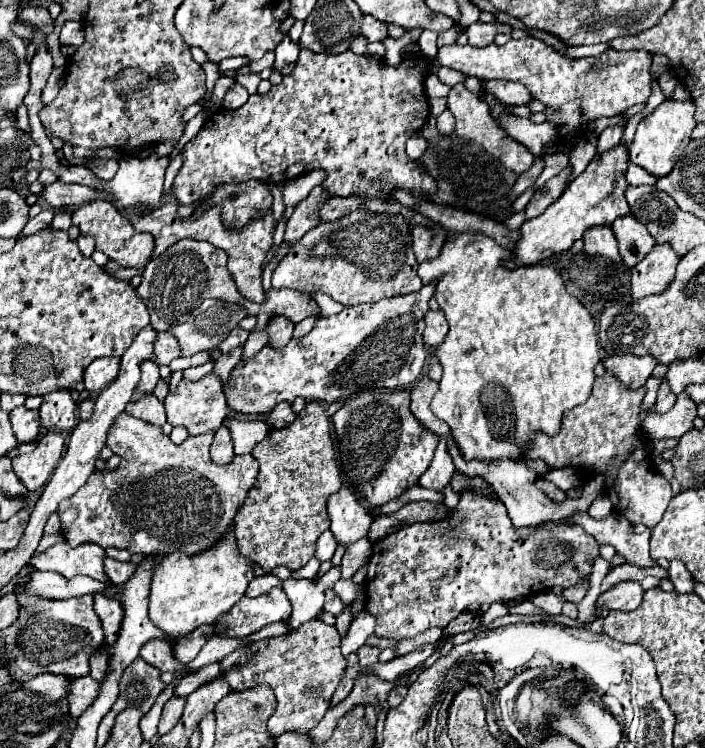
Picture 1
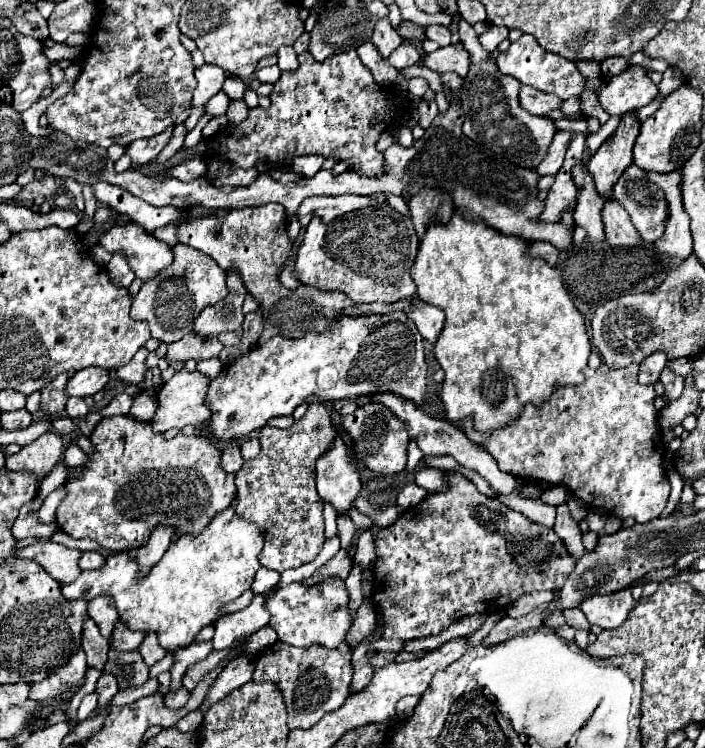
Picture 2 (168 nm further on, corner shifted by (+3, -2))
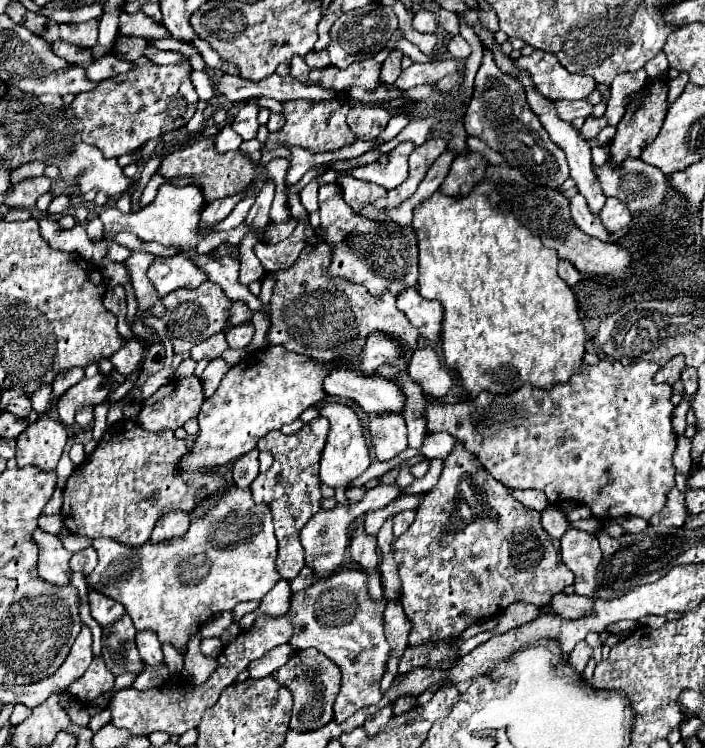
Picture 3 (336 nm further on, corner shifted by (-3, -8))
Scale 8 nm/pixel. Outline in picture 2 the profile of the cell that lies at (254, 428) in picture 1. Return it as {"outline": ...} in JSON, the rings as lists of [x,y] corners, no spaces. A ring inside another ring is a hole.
{"outline":[[[249,438],[241,444],[241,456],[243,460],[249,460],[249,458],[255,458],[259,454],[259,440],[257,438]]]}

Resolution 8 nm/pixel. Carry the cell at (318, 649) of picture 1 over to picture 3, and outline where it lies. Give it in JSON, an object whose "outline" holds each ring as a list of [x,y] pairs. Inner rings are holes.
{"outline":[[[315,648],[309,650],[299,650],[297,654],[291,656],[291,660],[281,666],[279,670],[273,672],[273,678],[291,690],[293,694],[293,714],[291,714],[291,730],[307,732],[307,730],[317,730],[333,720],[333,702],[339,694],[341,688],[341,670],[337,664],[333,664],[327,656],[317,652]]]}

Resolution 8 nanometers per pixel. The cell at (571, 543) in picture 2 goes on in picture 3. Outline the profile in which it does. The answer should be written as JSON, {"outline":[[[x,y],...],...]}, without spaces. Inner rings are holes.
{"outline":[[[567,530],[561,538],[561,560],[575,574],[575,592],[595,598],[597,568],[603,552],[593,534],[581,530]]]}

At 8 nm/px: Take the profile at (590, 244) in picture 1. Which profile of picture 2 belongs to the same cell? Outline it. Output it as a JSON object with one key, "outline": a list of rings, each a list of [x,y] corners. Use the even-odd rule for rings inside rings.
{"outline":[[[583,164],[573,170],[573,178],[579,188],[573,214],[575,224],[579,224],[587,232],[587,240],[605,240],[605,226],[601,222],[601,210],[605,200],[597,194],[593,178],[587,174]]]}

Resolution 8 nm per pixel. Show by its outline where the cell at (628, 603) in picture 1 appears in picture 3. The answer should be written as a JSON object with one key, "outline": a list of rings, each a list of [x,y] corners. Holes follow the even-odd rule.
{"outline":[[[559,594],[551,598],[551,604],[547,604],[551,608],[553,614],[561,616],[561,618],[581,618],[591,614],[593,608],[593,600],[587,596],[579,596],[579,594]]]}

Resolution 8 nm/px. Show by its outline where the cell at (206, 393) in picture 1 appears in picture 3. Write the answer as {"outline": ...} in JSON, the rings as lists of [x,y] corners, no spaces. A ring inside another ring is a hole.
{"outline":[[[197,376],[175,378],[143,402],[139,424],[151,432],[165,428],[177,430],[189,418],[195,418],[199,414],[203,400],[205,396],[201,380]]]}

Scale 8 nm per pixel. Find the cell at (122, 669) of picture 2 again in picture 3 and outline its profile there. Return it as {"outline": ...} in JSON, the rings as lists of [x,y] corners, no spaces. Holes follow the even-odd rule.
{"outline":[[[127,614],[119,622],[103,628],[103,660],[115,676],[139,672],[143,668],[143,660],[135,646],[135,632]]]}

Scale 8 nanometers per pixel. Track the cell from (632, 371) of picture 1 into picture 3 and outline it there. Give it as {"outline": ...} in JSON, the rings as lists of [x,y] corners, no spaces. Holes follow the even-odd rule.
{"outline":[[[675,356],[671,358],[665,366],[661,366],[661,370],[655,376],[655,382],[667,382],[667,384],[675,384],[681,376],[681,370],[685,368],[685,360],[683,356]]]}

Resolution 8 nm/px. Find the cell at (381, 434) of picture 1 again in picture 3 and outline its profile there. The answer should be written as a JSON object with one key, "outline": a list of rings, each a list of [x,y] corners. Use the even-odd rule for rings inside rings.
{"outline":[[[387,412],[383,416],[375,416],[369,422],[369,432],[377,460],[381,462],[395,458],[407,448],[407,426],[403,416],[399,416],[399,412]]]}

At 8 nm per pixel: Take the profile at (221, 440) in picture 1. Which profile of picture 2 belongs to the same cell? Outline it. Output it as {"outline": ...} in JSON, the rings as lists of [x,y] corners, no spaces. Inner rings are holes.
{"outline":[[[229,444],[223,452],[221,452],[221,468],[225,472],[239,472],[239,468],[243,466],[243,458],[239,454],[239,446],[237,444]]]}

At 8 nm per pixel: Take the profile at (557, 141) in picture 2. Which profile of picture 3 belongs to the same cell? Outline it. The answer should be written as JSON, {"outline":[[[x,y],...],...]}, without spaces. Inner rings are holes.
{"outline":[[[601,116],[601,118],[587,118],[587,122],[581,128],[581,136],[585,140],[593,140],[605,126],[607,126],[607,118],[605,116]]]}

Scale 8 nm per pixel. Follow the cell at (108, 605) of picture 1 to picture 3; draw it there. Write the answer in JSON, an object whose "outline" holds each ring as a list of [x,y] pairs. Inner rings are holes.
{"outline":[[[93,588],[89,590],[89,604],[91,604],[91,616],[101,624],[101,626],[107,626],[107,624],[115,624],[123,614],[125,614],[125,608],[111,600],[109,596],[103,596],[99,592],[95,592]]]}

